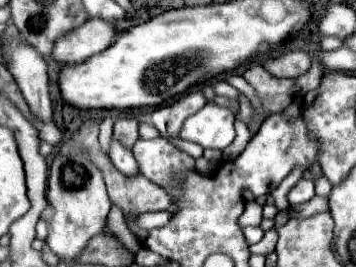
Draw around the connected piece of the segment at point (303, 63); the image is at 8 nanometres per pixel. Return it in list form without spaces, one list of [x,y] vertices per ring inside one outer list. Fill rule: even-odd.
[[[282,51],[262,61],[262,67],[274,77],[300,77],[310,67],[310,55],[304,51]]]

